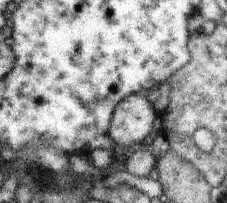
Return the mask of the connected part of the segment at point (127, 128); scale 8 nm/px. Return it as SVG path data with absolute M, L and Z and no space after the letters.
M147 92L127 95L113 111L108 135L123 155L142 146L153 130L153 120L158 114L146 95Z

